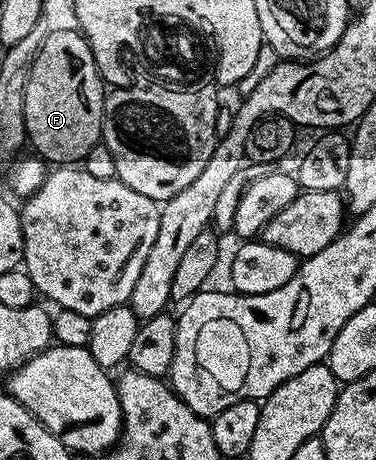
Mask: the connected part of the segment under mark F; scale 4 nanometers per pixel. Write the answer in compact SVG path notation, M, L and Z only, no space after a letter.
M76 28L57 29L48 34L43 43L43 47L39 51L37 60L33 62L33 69L29 72L29 82L25 85L25 132L27 134L27 141L30 146L34 145L36 152L40 154L46 162L52 163L77 163L80 162L87 155L87 151L91 151L91 147L95 147L101 141L101 112L105 106L105 99L107 96L106 86L101 80L101 73L97 69L97 64L93 58L91 47L85 42L85 36Z

